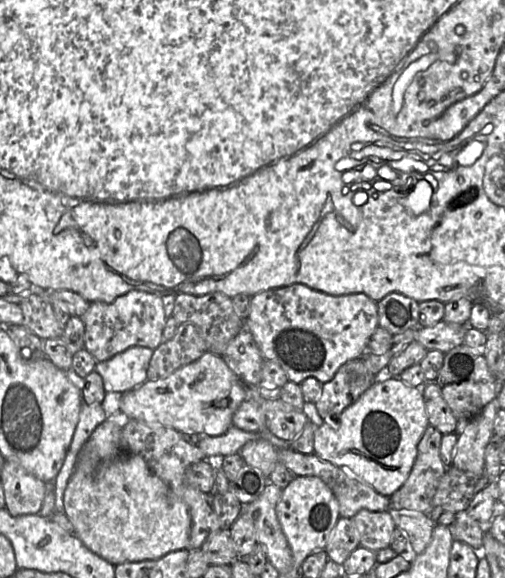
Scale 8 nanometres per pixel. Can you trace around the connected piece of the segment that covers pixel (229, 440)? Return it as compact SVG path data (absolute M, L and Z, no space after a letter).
M231 426L224 434L209 436L200 434L197 446L206 455L207 461L219 461L223 457L239 453L247 442L260 437L258 432L247 432Z

